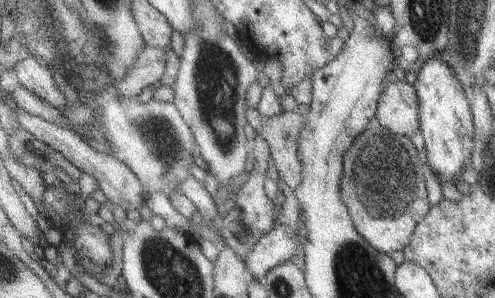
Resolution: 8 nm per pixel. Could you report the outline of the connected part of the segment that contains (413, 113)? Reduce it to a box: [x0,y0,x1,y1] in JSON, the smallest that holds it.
[376,81,420,137]

